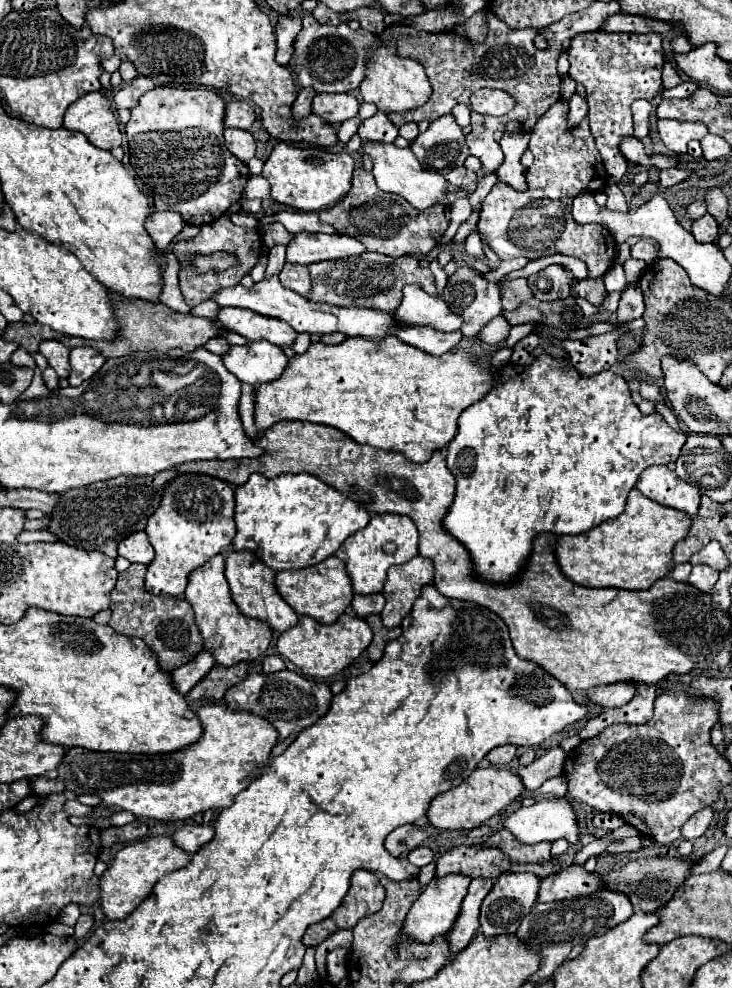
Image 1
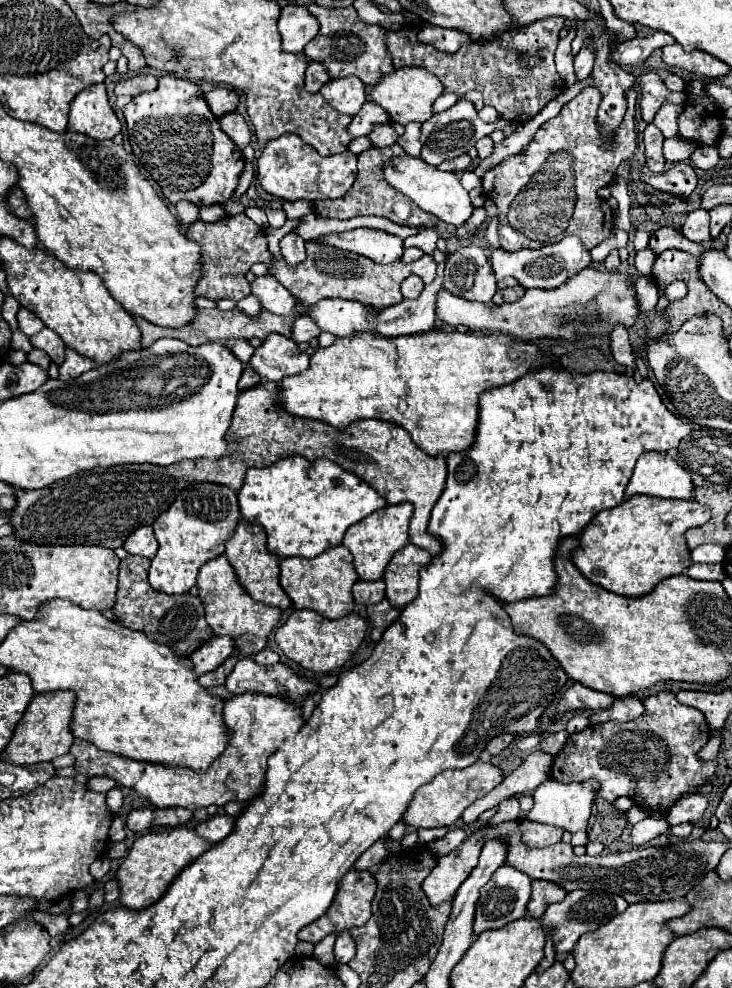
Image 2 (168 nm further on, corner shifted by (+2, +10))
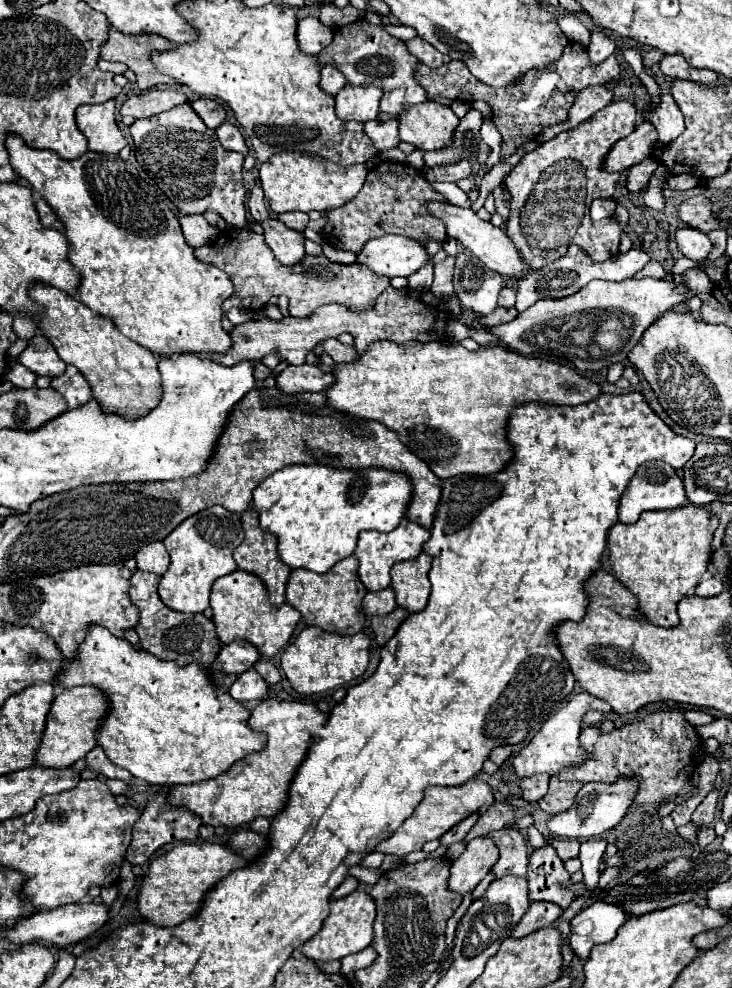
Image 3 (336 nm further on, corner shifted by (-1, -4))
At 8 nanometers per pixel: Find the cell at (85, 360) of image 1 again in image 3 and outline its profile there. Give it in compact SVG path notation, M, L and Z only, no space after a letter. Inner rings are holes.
M66 366L66 372L62 376L52 378L50 388L62 394L68 402L68 408L80 408L92 398L92 392L88 388L88 382L80 376L80 372L74 366Z

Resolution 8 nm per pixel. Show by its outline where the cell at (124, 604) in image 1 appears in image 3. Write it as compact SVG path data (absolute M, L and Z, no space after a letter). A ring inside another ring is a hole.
M142 570L134 572L134 576L130 578L130 598L140 608L140 624L136 626L136 632L142 640L144 650L148 650L152 656L160 660L172 660L178 666L198 662L200 666L210 668L222 648L214 622L208 620L204 614L182 614L164 606L164 602L158 596L158 584L158 574L148 574Z

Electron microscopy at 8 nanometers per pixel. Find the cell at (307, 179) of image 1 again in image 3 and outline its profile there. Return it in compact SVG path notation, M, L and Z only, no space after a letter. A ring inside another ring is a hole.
M280 152L260 164L260 184L264 188L270 210L276 214L292 210L326 212L350 202L360 192L368 172L368 164L352 164L344 168L340 164L324 160L318 154Z

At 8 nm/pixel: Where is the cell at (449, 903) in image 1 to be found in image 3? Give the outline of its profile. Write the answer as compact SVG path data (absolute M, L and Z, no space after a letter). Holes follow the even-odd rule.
M489 837L474 838L466 850L452 862L450 888L458 894L472 892L498 860L498 848Z

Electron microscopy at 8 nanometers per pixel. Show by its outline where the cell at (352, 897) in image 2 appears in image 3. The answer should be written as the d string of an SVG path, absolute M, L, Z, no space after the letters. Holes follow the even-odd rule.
M352 892L340 900L330 900L328 910L330 910L330 914L324 920L320 932L302 946L302 952L306 958L310 958L314 962L342 960L344 956L360 952L362 948L366 948L372 942L372 938L374 938L372 922L376 916L376 904L366 892Z

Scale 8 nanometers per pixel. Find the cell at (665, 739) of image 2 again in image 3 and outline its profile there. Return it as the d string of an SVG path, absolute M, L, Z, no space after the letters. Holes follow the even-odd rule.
M654 712L654 714L648 714L644 720L640 722L632 722L632 724L624 724L620 728L614 728L612 732L602 732L600 730L600 724L594 724L594 726L586 726L582 732L580 732L580 744L592 754L588 762L584 762L580 768L572 768L570 772L560 772L556 776L550 778L550 790L548 794L538 802L540 808L548 814L556 814L556 812L566 812L572 804L574 804L574 798L578 794L578 790L588 784L588 782L606 782L606 784L612 784L618 776L622 774L630 774L638 778L638 784L640 784L640 792L636 796L636 806L644 804L644 802L662 802L666 798L666 794L678 794L678 790L682 788L684 782L690 780L690 772L694 770L694 756L702 750L702 742L694 730L694 726L690 726L684 718L682 712Z

